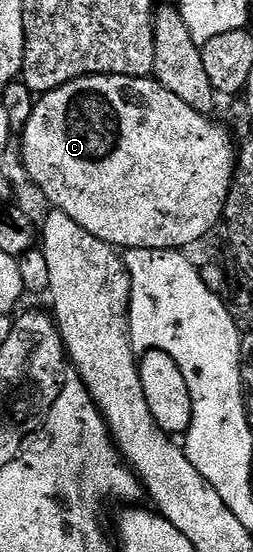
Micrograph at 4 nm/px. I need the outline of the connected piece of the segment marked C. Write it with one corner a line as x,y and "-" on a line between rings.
86,75
80,79
69,81
57,89
40,94
39,104
31,111
27,124
23,127
23,167
27,175
39,186
39,191
51,202
50,206
63,211
77,225
81,225
93,237
101,237
101,241
110,243
116,249
153,249
154,251
173,251
188,249
199,243
214,227
220,226
223,217
223,206
229,197
229,189
235,172
237,143
232,132
226,126
214,123
211,115
197,113
197,109
189,109
181,97
169,93
153,77
138,75

